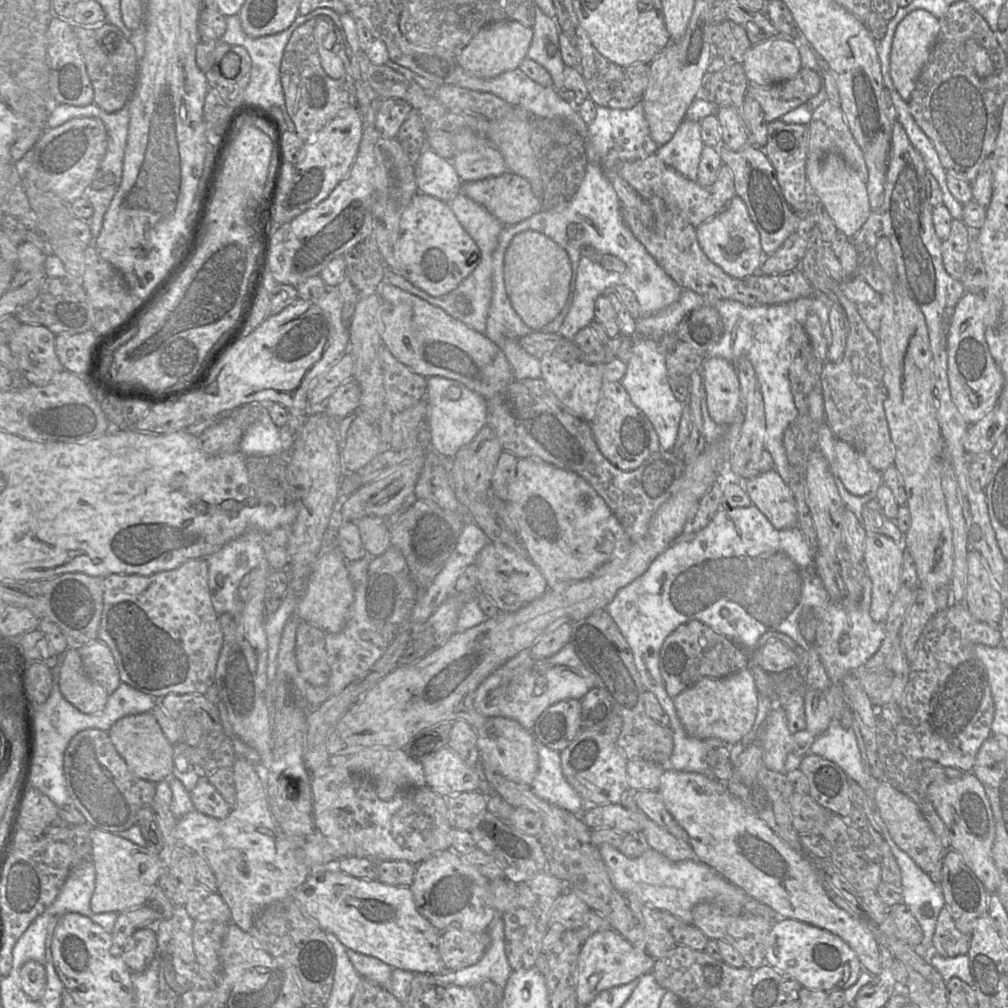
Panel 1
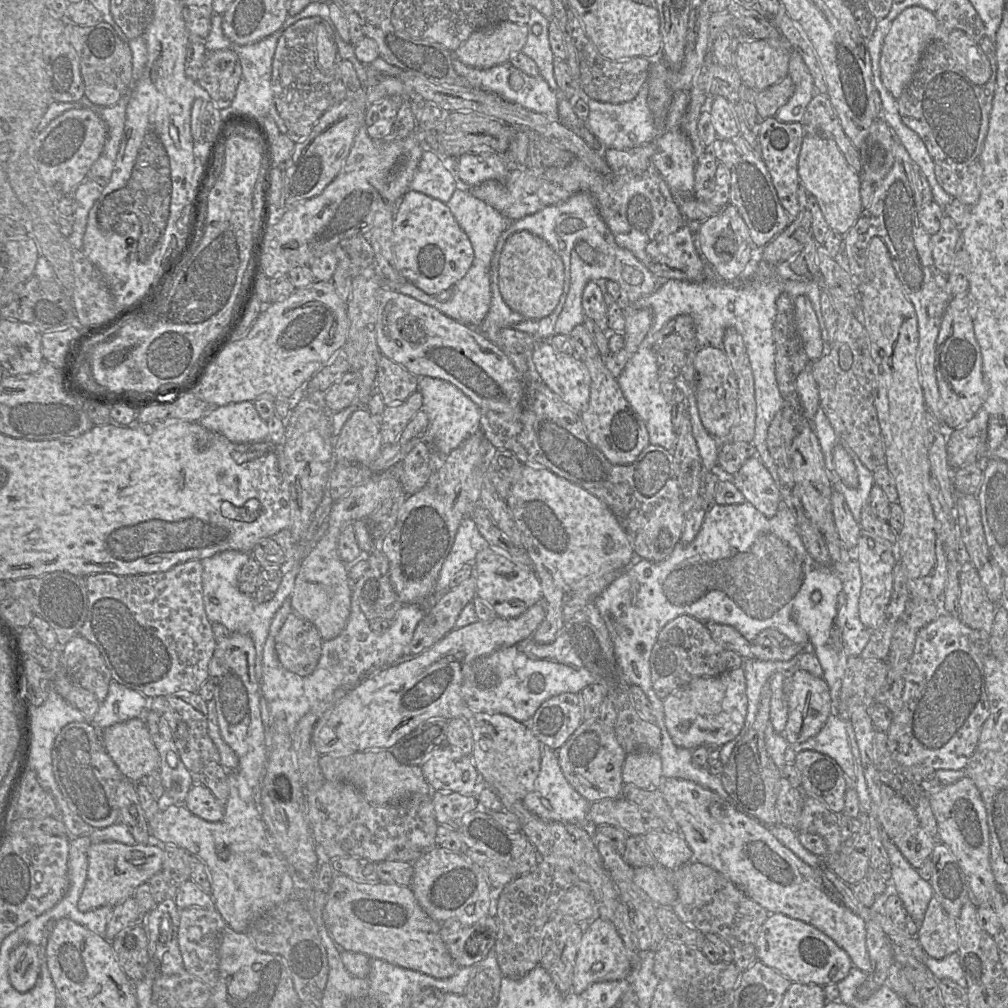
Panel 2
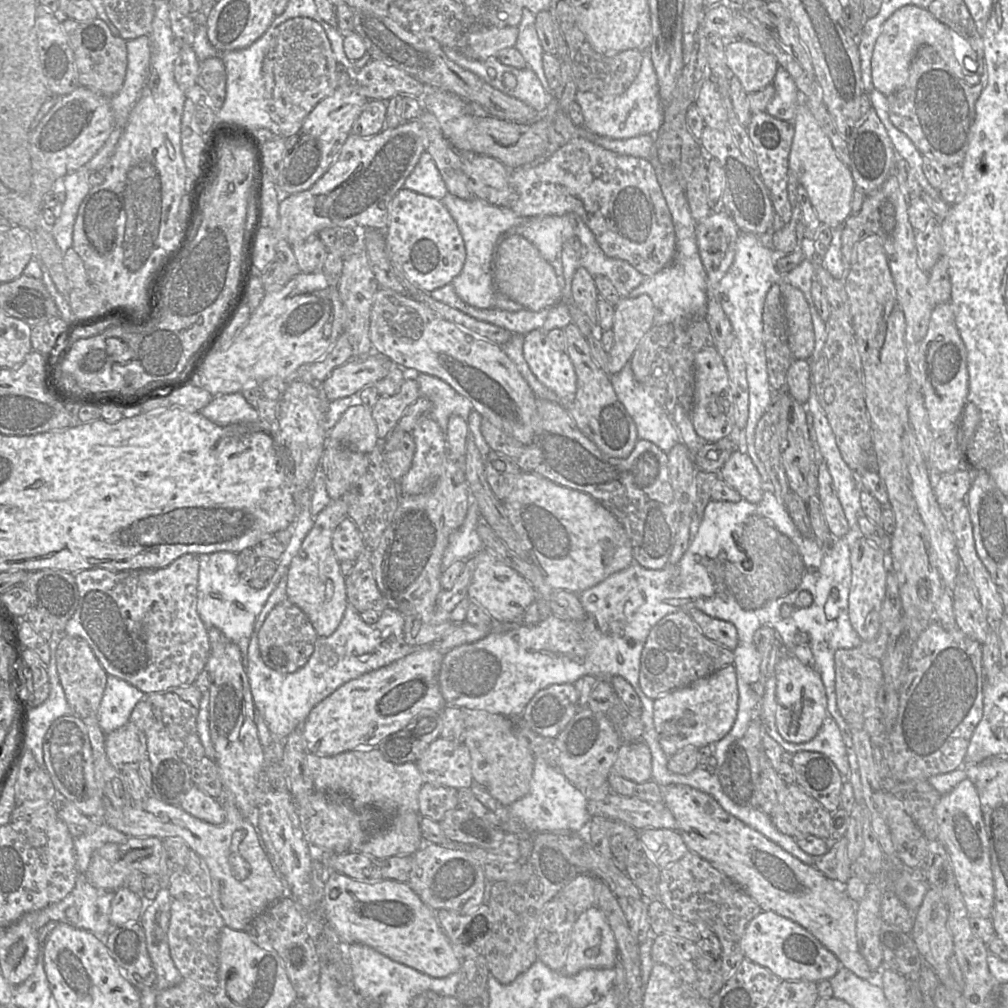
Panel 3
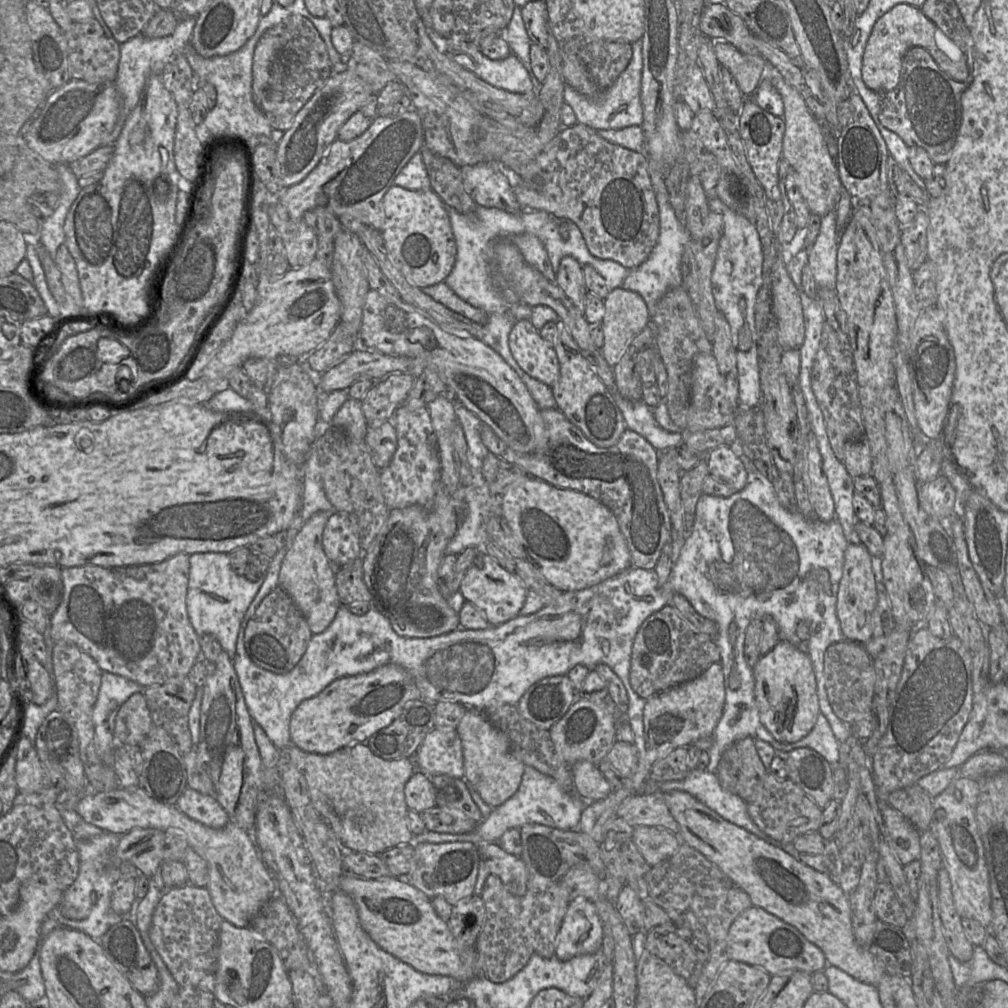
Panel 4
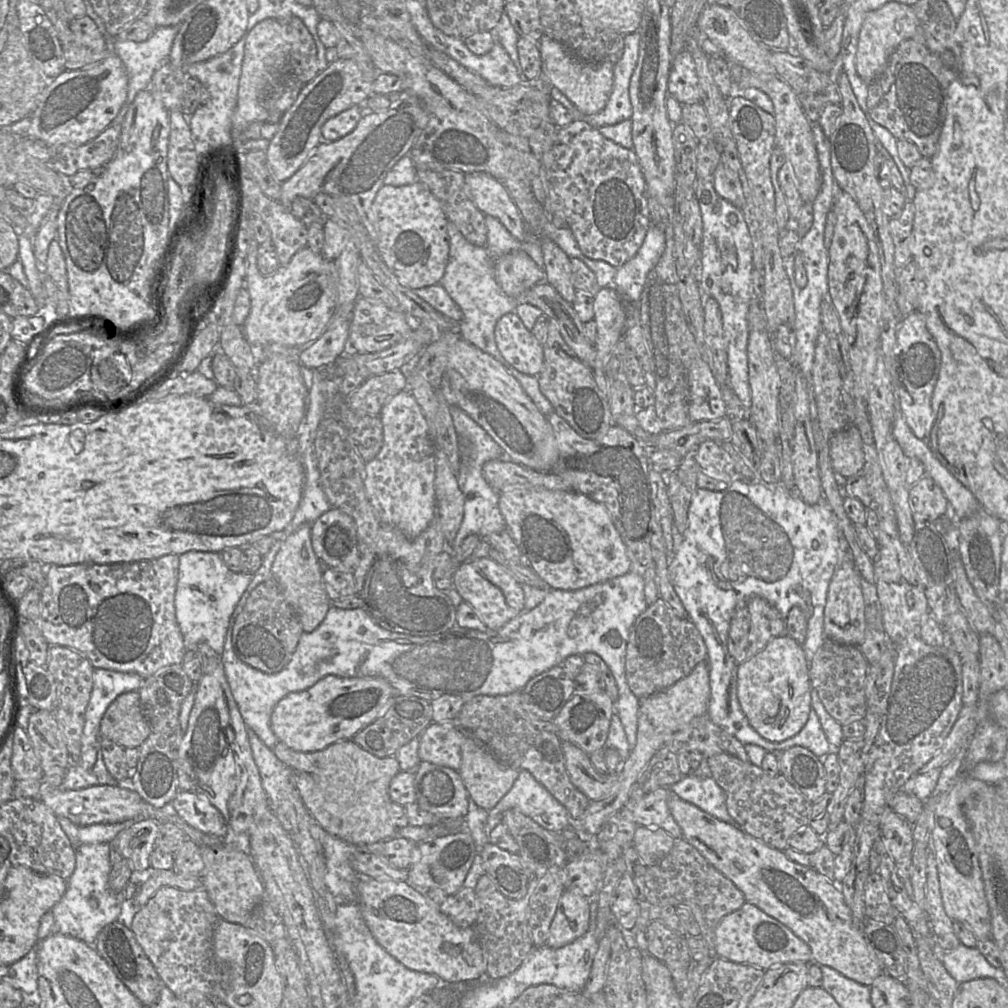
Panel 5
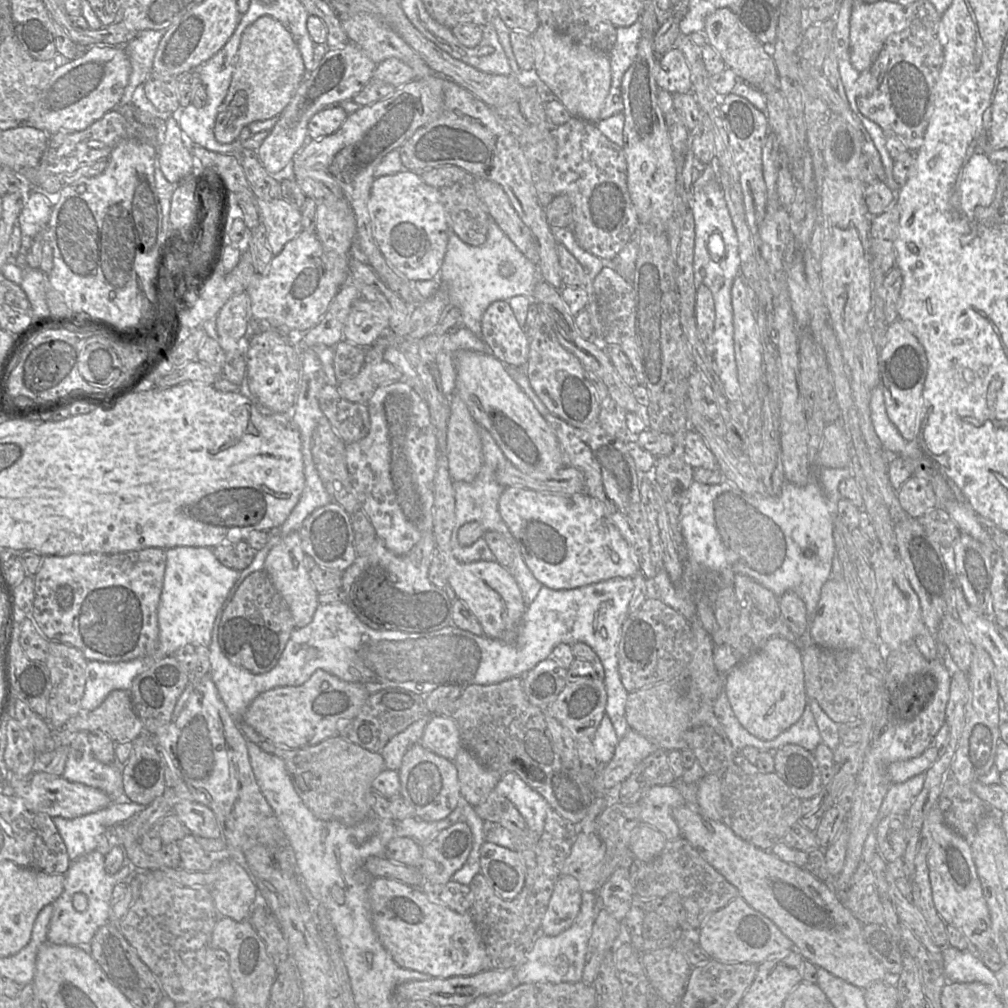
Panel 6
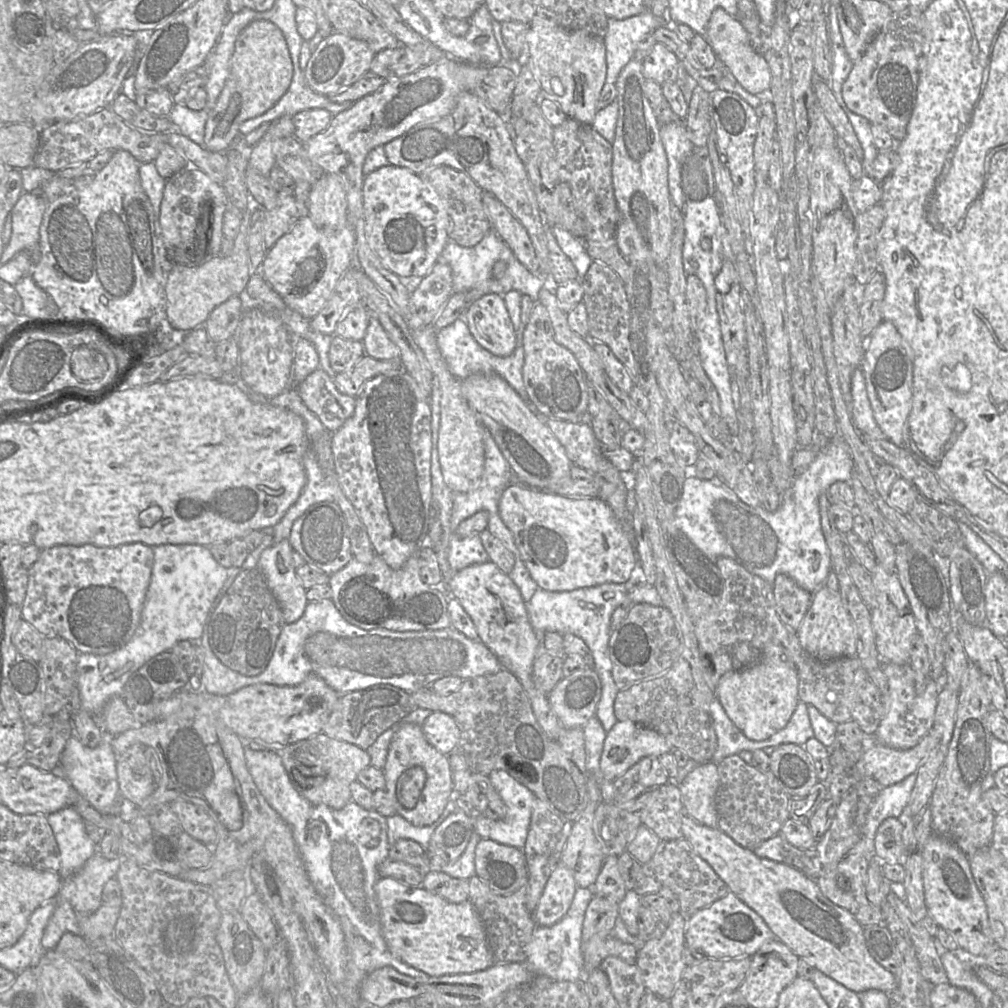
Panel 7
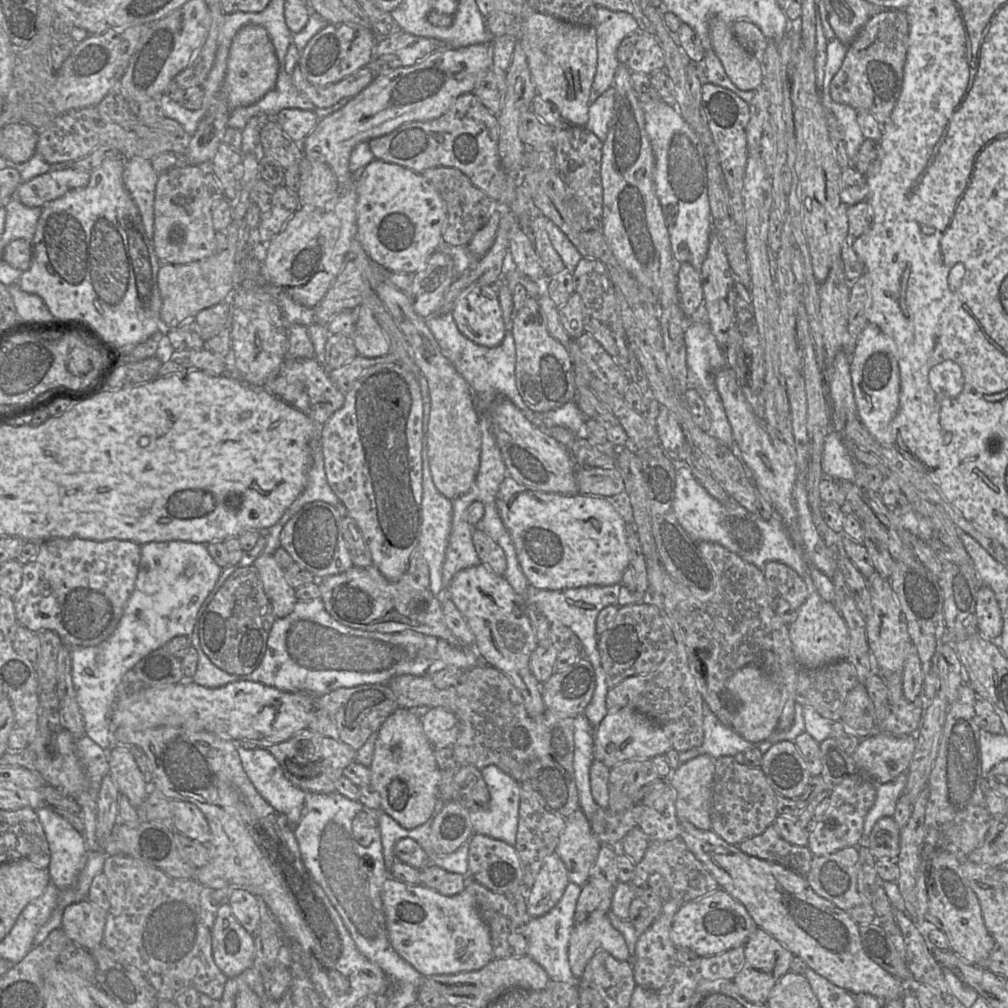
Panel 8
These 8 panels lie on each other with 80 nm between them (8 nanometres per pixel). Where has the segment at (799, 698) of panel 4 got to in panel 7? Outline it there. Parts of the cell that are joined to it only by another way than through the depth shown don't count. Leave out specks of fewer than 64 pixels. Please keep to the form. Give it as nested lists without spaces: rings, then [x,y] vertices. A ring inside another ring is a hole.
[[[768,644],[755,664],[722,676],[716,688],[716,698],[748,739],[764,741],[783,729],[792,717],[800,702],[798,682],[796,666],[783,646]]]

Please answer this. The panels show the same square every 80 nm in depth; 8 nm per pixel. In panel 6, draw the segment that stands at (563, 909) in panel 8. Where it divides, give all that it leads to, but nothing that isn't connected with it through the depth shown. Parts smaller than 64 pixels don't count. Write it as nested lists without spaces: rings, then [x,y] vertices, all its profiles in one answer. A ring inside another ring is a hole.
[[[582,892],[580,911],[572,926],[557,936],[538,933],[524,962],[516,968],[512,987],[536,982],[579,982],[582,981],[587,946],[595,920],[596,895],[594,892]]]

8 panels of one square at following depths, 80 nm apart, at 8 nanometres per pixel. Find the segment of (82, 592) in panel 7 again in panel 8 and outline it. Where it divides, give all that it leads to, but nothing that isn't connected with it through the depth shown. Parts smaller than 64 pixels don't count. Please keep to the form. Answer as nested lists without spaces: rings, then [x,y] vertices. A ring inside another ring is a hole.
[[[56,537],[44,540],[34,559],[23,565],[22,582],[12,601],[15,606],[16,619],[18,623],[25,626],[33,632],[48,629],[57,633],[63,642],[63,645],[69,647],[89,647],[97,646],[108,639],[115,631],[124,608],[134,590],[136,579],[139,572],[141,559],[141,544],[132,540],[123,539],[107,539],[107,540],[91,540],[79,537]]]

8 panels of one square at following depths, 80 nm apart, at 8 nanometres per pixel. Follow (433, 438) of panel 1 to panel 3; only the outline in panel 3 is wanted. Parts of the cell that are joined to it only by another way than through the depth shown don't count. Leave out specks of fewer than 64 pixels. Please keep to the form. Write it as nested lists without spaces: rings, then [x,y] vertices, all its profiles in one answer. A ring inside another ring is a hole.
[[[418,374],[413,379],[419,385],[420,395],[430,400],[432,404],[430,416],[443,432],[446,431],[448,420],[452,415],[466,420],[474,411],[471,402],[443,380],[427,374]]]

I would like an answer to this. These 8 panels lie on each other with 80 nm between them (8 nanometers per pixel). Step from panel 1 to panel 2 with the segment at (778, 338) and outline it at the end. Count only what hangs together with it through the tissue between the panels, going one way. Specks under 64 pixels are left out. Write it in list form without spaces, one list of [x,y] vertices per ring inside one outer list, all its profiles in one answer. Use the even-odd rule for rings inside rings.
[[[761,262],[763,270],[757,276],[769,277],[760,287],[735,286],[736,295],[728,297],[737,298],[738,301],[715,301],[717,309],[716,317],[708,317],[709,321],[709,345],[705,347],[722,348],[723,335],[728,328],[733,328],[743,339],[754,378],[754,392],[756,400],[755,434],[752,445],[756,449],[756,457],[768,469],[771,467],[771,456],[766,445],[767,429],[776,413],[783,406],[785,399],[779,392],[775,377],[775,345],[773,338],[773,323],[776,315],[776,300],[781,293],[786,293],[793,299],[799,295],[806,296],[815,308],[819,325],[823,332],[828,334],[824,318],[821,312],[820,296],[821,287],[813,279],[783,279],[775,275],[770,265]]]

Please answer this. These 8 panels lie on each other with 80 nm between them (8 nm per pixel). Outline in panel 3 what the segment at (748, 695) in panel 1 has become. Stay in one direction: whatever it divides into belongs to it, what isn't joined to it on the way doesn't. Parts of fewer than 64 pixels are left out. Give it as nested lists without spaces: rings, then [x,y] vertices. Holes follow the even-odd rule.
[[[733,665],[655,699],[653,723],[663,752],[670,757],[687,747],[712,746],[720,741],[735,723],[738,702],[737,674]]]

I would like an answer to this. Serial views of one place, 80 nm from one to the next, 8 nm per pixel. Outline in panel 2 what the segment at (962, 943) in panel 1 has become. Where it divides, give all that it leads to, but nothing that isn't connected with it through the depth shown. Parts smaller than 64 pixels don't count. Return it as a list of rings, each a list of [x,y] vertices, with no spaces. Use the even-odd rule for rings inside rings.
[[[933,897],[923,920],[919,923],[916,939],[928,957],[941,960],[956,953],[959,948],[957,920],[946,913]]]

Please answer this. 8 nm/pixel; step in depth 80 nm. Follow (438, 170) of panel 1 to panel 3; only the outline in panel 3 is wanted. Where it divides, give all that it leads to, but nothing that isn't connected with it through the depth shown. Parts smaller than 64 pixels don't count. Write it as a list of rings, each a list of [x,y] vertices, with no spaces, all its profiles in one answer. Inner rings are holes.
[[[426,151],[422,153],[403,188],[438,200],[442,200],[448,194],[431,155]]]

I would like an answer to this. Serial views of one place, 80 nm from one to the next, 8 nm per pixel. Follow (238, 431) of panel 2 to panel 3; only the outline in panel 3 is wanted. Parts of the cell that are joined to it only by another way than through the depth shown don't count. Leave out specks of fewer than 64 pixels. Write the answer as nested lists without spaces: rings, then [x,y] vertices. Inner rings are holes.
[[[240,393],[214,396],[199,413],[219,426],[239,423],[255,423],[259,415]]]

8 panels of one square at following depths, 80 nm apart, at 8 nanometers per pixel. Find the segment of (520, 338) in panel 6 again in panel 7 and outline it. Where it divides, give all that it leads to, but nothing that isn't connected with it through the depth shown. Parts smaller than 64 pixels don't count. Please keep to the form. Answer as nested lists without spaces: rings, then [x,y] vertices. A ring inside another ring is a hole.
[[[487,293],[470,303],[462,317],[473,338],[496,356],[509,356],[517,347],[517,335],[502,295]]]

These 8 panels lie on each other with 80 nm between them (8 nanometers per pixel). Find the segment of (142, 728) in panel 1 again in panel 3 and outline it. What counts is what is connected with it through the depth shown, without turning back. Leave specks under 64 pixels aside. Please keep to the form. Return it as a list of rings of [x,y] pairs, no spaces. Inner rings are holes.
[[[128,722],[105,735],[105,752],[108,761],[117,770],[137,769],[146,754],[146,733]]]

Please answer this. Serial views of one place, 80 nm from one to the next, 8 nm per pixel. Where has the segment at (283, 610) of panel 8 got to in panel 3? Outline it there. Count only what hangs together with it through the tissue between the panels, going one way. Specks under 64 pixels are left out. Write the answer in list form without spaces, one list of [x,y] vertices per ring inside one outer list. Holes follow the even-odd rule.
[[[342,499],[332,500],[318,513],[286,574],[288,599],[306,614],[319,637],[328,637],[336,631],[348,605],[346,577],[332,547],[333,532],[345,518],[348,518],[348,504]]]

